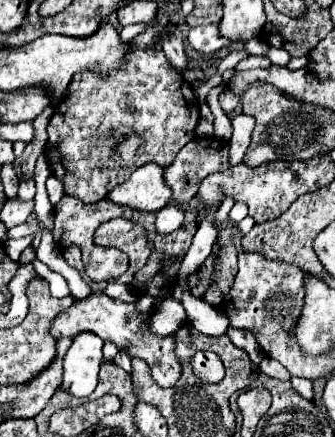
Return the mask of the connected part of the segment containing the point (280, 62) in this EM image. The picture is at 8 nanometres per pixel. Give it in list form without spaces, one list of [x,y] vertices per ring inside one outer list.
[[[271,47],[271,49],[267,51],[267,57],[273,65],[280,67],[285,67],[291,59],[291,56],[284,49],[276,49],[274,47]]]

